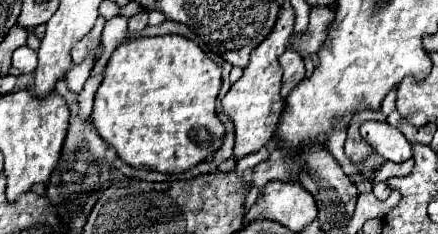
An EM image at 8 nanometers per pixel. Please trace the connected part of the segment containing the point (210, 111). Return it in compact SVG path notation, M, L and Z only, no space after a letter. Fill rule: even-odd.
M167 34L153 38L129 38L117 46L105 68L105 78L95 94L91 120L101 138L117 150L117 156L133 168L149 168L163 174L181 174L211 158L225 140L225 126L217 118L215 100L221 90L221 66L195 42Z

